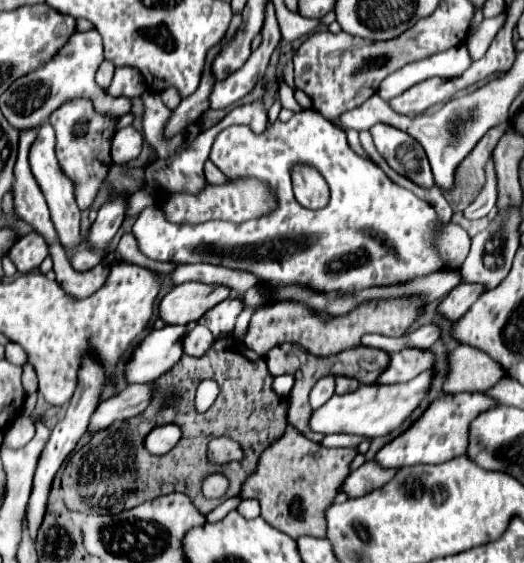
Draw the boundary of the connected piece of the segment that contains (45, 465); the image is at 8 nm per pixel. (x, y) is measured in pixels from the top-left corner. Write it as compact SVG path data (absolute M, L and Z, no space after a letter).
M84 359L84 365L82 365L82 371L80 371L80 383L78 383L78 389L68 405L68 411L64 415L62 421L58 421L58 425L54 427L42 455L40 455L40 461L38 461L38 467L36 467L36 475L34 475L34 489L32 489L32 495L30 495L30 503L28 503L28 513L26 513L26 521L28 521L28 533L32 537L32 541L36 539L36 533L38 533L38 527L46 515L46 507L48 507L48 499L50 499L50 491L52 491L52 481L58 473L58 469L62 467L64 459L74 451L76 443L80 441L80 437L86 433L88 429L88 423L90 423L90 415L94 413L96 405L98 405L98 399L100 399L100 393L102 393L102 387L104 387L104 379L106 379L106 373L102 369L100 363L92 361L92 359Z

